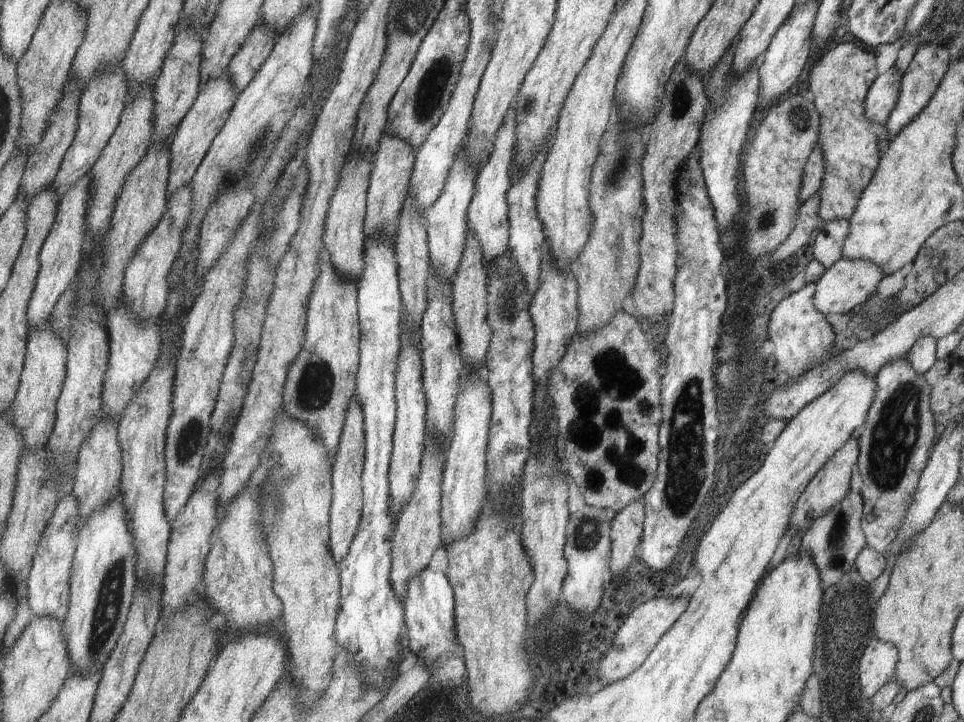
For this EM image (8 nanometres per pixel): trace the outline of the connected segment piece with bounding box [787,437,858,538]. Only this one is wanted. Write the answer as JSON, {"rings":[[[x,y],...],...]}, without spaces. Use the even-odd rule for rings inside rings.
{"rings":[[[849,437],[847,442],[815,473],[815,476],[811,477],[787,517],[787,529],[792,530],[793,538],[802,538],[816,518],[823,516],[834,504],[845,498],[849,489],[851,465],[856,463],[857,457],[858,441]]]}

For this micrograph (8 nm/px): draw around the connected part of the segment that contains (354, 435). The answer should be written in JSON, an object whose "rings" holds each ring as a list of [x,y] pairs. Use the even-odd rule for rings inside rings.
{"rings":[[[355,398],[352,399],[348,411],[346,426],[342,434],[342,443],[339,447],[338,458],[334,462],[333,475],[333,500],[330,508],[330,533],[331,533],[331,554],[335,562],[341,564],[342,560],[350,554],[351,545],[354,543],[362,524],[364,511],[364,488],[362,474],[366,462],[366,436],[364,429],[364,414],[361,405]]]}

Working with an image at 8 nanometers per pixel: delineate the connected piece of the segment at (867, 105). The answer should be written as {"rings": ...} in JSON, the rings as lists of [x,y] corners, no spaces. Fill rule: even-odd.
{"rings":[[[889,68],[885,74],[877,76],[864,96],[863,116],[871,124],[885,123],[897,102],[899,72]]]}

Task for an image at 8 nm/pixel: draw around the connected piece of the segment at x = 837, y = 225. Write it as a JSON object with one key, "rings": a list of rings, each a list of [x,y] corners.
{"rings":[[[841,218],[824,223],[820,230],[816,241],[811,243],[811,252],[814,260],[825,270],[841,259],[841,246],[847,236],[848,220]]]}

